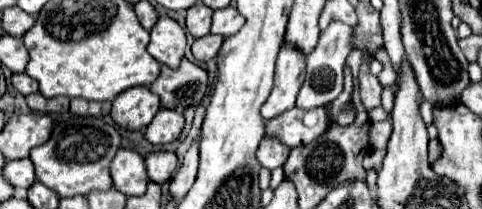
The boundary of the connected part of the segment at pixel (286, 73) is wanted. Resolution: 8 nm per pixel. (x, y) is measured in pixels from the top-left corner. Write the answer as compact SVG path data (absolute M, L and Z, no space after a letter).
M288 44L282 46L276 60L276 76L274 76L272 94L260 110L266 120L294 108L300 84L304 82L304 60L306 56L302 52L296 52L296 48Z

